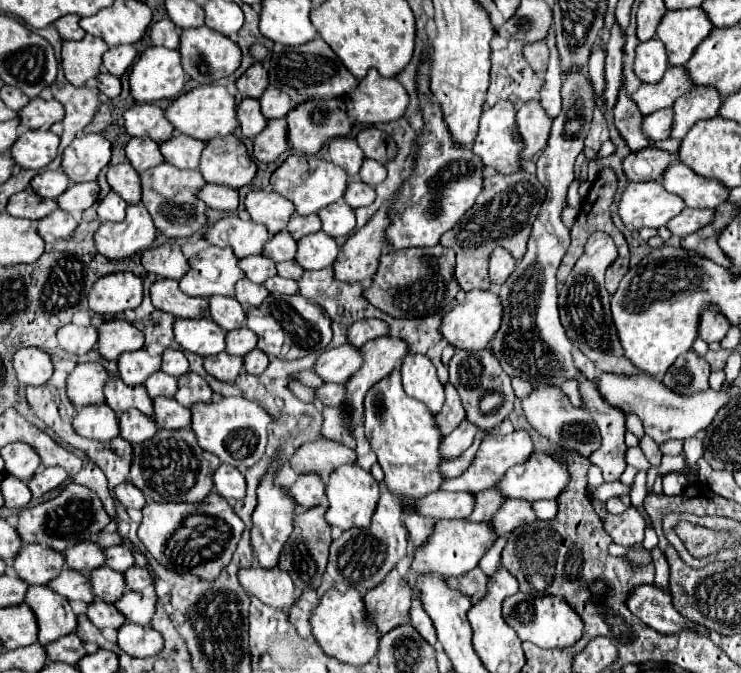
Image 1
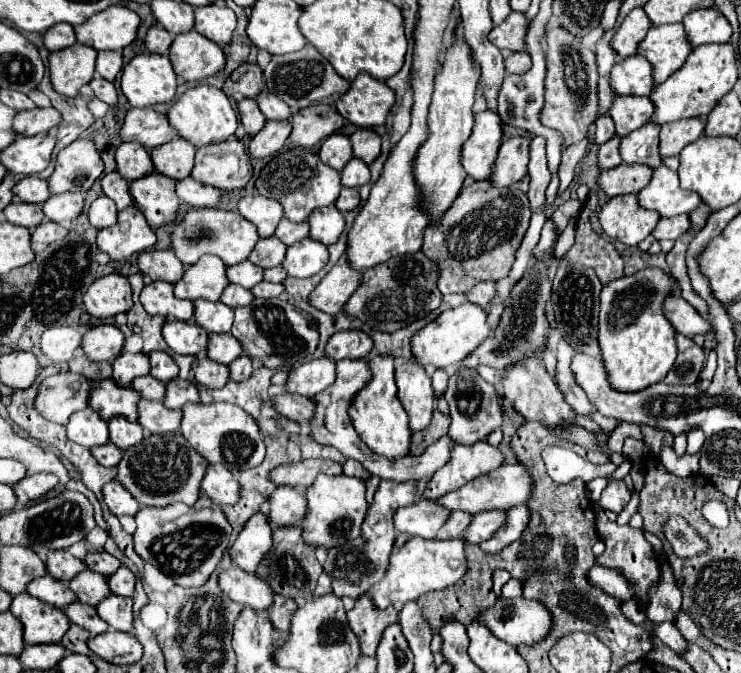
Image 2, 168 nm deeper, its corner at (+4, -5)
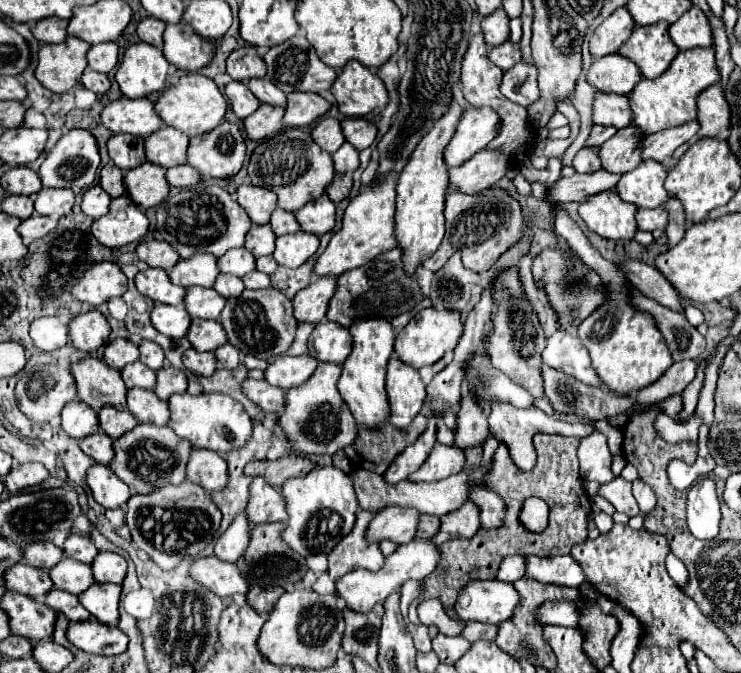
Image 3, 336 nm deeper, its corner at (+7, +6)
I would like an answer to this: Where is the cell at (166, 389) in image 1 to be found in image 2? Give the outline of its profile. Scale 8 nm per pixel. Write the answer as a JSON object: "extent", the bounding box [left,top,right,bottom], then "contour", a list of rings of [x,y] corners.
{"extent":[131,375,165,401],"contour":[[[151,375],[135,379],[135,381],[131,383],[131,387],[133,387],[135,391],[139,391],[143,399],[163,401],[163,397],[165,397],[165,385],[163,385],[161,381],[157,381],[157,379],[153,379]]]}

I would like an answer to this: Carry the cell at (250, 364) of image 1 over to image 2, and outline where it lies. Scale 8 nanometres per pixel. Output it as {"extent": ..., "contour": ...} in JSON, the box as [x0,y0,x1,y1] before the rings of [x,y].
{"extent":[229,355,253,381],"contour":[[[241,355],[239,359],[235,359],[235,361],[229,365],[229,371],[231,371],[231,379],[233,379],[233,381],[249,379],[249,375],[253,373],[253,361],[251,361],[251,357]]]}

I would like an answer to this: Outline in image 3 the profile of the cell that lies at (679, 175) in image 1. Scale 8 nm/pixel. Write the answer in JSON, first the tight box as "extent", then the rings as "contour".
{"extent":[616,160,672,208],"contour":[[[646,160],[618,180],[616,194],[620,196],[620,200],[630,202],[638,208],[658,208],[668,198],[672,198],[668,196],[668,192],[664,192],[664,180],[664,166],[660,162]]]}

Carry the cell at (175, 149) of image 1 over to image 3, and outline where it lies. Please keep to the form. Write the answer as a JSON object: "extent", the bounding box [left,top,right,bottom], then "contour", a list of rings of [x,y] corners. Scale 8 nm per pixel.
{"extent":[146,128,188,168],"contour":[[[160,128],[146,138],[146,158],[162,168],[180,166],[186,162],[188,136],[174,128]]]}

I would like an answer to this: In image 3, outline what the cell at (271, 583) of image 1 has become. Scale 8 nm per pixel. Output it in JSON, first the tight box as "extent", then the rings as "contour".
{"extent":[188,556,248,596],"contour":[[[216,556],[196,558],[188,570],[194,582],[208,588],[216,596],[234,596],[234,594],[246,594],[248,584],[240,576],[238,568],[230,562],[222,562]]]}

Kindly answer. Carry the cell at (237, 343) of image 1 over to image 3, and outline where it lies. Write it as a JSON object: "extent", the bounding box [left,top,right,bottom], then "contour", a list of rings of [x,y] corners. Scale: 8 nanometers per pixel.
{"extent":[186,318,228,352],"contour":[[[192,318],[186,338],[198,352],[210,352],[228,342],[224,336],[224,328],[220,328],[218,320],[200,320],[200,318]]]}

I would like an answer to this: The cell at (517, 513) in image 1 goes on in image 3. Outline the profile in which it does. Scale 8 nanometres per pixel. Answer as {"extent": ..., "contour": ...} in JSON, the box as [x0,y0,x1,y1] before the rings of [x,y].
{"extent":[432,500,480,544],"contour":[[[466,500],[456,512],[448,512],[440,516],[440,528],[432,538],[434,544],[442,544],[450,538],[470,538],[480,528],[480,520],[476,516],[476,504]]]}

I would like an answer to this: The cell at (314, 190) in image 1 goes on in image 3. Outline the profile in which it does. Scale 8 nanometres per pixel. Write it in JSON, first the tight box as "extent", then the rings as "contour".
{"extent":[248,128,334,212],"contour":[[[290,128],[258,144],[258,148],[250,156],[248,176],[254,186],[264,186],[276,192],[280,208],[296,212],[304,204],[324,194],[326,184],[334,178],[334,164],[330,154],[316,146],[308,132],[304,132],[302,128]]]}

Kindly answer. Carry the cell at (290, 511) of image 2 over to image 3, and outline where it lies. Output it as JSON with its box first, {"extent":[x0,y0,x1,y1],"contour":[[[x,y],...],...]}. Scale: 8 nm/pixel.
{"extent":[246,476,288,524],"contour":[[[262,476],[254,478],[250,484],[250,500],[246,506],[246,516],[250,524],[268,524],[268,522],[288,520],[280,490],[266,484]]]}

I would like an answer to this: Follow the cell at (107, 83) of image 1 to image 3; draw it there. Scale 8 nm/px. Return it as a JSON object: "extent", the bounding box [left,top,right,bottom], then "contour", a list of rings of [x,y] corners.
{"extent":[80,70,110,96],"contour":[[[86,70],[86,72],[82,74],[80,82],[82,82],[82,86],[84,86],[84,88],[88,88],[88,90],[96,92],[98,96],[106,94],[106,92],[108,92],[108,88],[110,88],[110,82],[108,82],[106,74],[100,74],[100,72],[94,72],[94,70]]]}

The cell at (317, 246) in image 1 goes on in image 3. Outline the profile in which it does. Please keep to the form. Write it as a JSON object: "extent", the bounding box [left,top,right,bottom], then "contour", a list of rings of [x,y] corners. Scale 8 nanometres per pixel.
{"extent":[272,232,320,268],"contour":[[[306,232],[278,236],[276,250],[272,256],[276,258],[278,264],[288,266],[288,268],[296,268],[296,266],[302,266],[318,250],[318,244],[320,244],[318,236],[312,236]]]}

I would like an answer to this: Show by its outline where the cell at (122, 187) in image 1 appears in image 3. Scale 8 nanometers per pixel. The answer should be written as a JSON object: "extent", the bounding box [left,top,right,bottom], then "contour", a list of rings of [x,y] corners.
{"extent":[100,160,126,198],"contour":[[[112,160],[100,170],[100,186],[112,198],[118,198],[118,196],[122,196],[126,192],[122,178],[124,178],[124,172],[120,168],[116,168],[116,164]]]}

